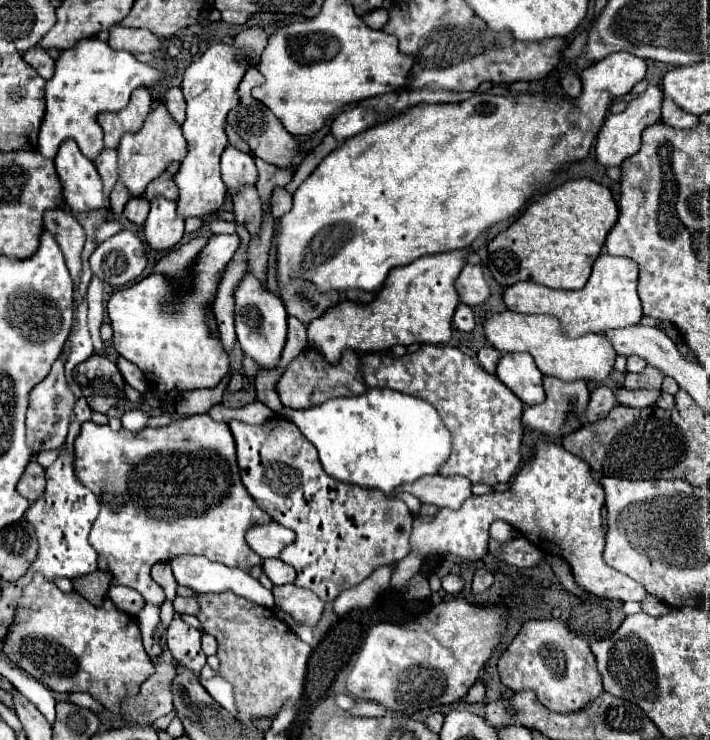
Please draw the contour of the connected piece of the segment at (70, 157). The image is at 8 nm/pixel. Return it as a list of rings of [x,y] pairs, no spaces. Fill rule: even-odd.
[[[73,139],[61,143],[59,153],[55,157],[57,175],[63,187],[65,205],[83,213],[87,209],[99,209],[103,205],[103,183],[93,165],[77,147]]]

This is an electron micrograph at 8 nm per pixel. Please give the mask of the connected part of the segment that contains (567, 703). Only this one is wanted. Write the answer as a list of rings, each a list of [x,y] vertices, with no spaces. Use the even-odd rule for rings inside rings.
[[[559,619],[523,623],[513,643],[499,657],[499,677],[513,691],[533,691],[541,705],[557,713],[579,711],[603,693],[589,643],[571,633]]]

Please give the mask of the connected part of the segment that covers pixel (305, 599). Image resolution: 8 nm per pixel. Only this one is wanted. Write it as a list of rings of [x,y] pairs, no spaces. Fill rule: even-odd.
[[[281,585],[273,587],[271,591],[275,597],[275,607],[289,613],[301,625],[315,627],[317,621],[321,619],[323,601],[319,601],[319,597],[309,589],[301,589],[295,585]]]

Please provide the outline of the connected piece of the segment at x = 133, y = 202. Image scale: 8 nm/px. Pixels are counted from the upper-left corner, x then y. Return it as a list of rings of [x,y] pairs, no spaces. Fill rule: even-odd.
[[[131,197],[125,205],[125,217],[131,221],[131,223],[137,223],[137,225],[143,225],[145,219],[147,219],[147,199],[143,197]]]

